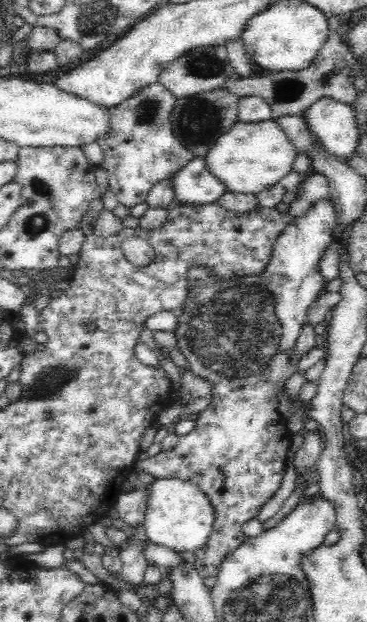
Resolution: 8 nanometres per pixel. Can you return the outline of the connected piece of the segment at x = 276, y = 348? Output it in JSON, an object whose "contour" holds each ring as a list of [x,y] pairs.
{"contour":[[[322,198],[318,202],[314,202],[302,216],[298,216],[292,219],[292,222],[280,233],[280,236],[276,239],[273,244],[273,253],[270,257],[268,266],[266,267],[265,273],[258,276],[249,277],[234,277],[233,279],[224,279],[223,281],[212,281],[210,283],[210,271],[206,267],[192,267],[188,272],[189,282],[195,287],[191,290],[191,293],[187,296],[187,301],[184,303],[183,309],[179,312],[177,320],[176,330],[173,330],[177,337],[177,348],[179,352],[183,354],[188,364],[188,369],[191,370],[196,376],[201,379],[205,379],[212,383],[213,399],[208,407],[199,413],[198,419],[195,421],[196,426],[192,432],[186,434],[186,436],[179,437],[179,441],[174,448],[169,451],[162,451],[160,454],[146,460],[137,460],[134,464],[133,470],[135,472],[145,472],[152,474],[155,479],[180,479],[183,481],[190,481],[194,483],[202,492],[206,493],[209,497],[210,502],[213,504],[216,520],[214,520],[214,532],[208,537],[206,544],[195,552],[195,569],[200,573],[202,580],[208,590],[216,584],[217,574],[221,567],[221,562],[225,559],[225,556],[236,550],[247,538],[242,532],[242,526],[245,522],[257,518],[260,512],[260,508],[276,494],[276,490],[280,488],[282,484],[282,477],[285,474],[285,468],[287,467],[288,452],[291,448],[291,439],[293,434],[289,433],[286,429],[285,418],[278,412],[277,409],[277,393],[279,392],[279,386],[285,385],[290,379],[291,375],[295,373],[295,364],[292,361],[288,361],[288,354],[292,350],[292,346],[296,344],[296,339],[299,337],[300,331],[302,330],[302,324],[304,324],[304,318],[306,316],[306,308],[317,299],[322,286],[324,286],[323,276],[320,274],[320,259],[327,251],[327,248],[335,244],[334,228],[336,227],[335,221],[335,210],[333,202],[329,198]]]}

